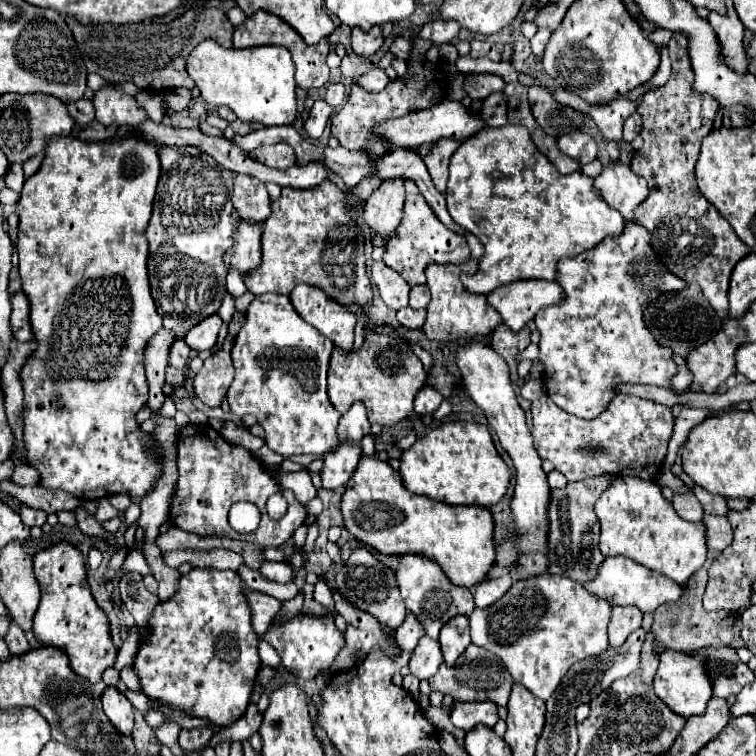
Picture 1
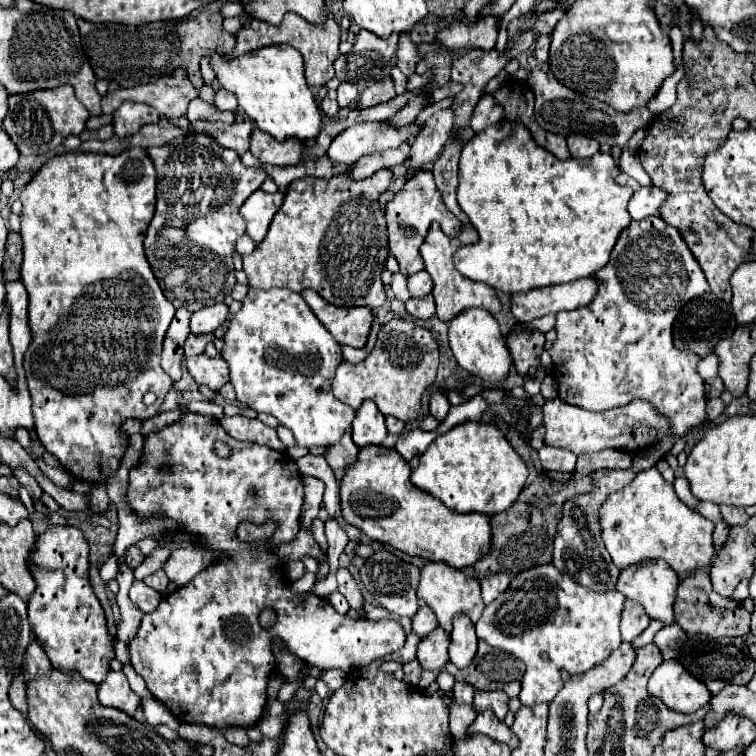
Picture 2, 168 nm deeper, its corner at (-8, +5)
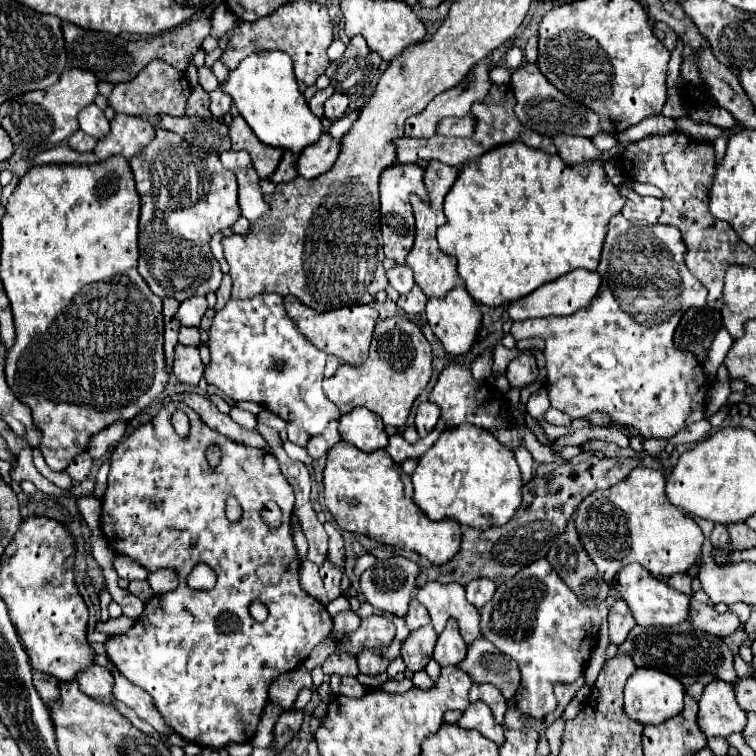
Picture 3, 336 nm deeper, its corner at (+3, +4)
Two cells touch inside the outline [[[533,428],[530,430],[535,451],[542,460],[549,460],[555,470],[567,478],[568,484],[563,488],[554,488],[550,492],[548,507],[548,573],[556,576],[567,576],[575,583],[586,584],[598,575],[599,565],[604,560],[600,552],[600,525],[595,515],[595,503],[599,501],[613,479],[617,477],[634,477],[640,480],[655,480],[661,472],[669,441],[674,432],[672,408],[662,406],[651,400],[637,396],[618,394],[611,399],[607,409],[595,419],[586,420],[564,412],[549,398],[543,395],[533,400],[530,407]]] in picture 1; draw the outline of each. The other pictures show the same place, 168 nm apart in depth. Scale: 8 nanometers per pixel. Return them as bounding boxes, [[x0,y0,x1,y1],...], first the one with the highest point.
[[530,394,674,482],[548,476,613,585]]

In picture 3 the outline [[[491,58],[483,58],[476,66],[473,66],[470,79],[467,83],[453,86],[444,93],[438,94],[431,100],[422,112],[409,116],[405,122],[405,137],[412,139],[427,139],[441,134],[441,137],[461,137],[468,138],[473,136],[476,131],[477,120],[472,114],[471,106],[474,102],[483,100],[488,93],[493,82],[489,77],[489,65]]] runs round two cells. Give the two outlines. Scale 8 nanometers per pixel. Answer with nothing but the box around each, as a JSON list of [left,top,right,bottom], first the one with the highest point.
[[405,57,493,139],[437,111,477,138]]

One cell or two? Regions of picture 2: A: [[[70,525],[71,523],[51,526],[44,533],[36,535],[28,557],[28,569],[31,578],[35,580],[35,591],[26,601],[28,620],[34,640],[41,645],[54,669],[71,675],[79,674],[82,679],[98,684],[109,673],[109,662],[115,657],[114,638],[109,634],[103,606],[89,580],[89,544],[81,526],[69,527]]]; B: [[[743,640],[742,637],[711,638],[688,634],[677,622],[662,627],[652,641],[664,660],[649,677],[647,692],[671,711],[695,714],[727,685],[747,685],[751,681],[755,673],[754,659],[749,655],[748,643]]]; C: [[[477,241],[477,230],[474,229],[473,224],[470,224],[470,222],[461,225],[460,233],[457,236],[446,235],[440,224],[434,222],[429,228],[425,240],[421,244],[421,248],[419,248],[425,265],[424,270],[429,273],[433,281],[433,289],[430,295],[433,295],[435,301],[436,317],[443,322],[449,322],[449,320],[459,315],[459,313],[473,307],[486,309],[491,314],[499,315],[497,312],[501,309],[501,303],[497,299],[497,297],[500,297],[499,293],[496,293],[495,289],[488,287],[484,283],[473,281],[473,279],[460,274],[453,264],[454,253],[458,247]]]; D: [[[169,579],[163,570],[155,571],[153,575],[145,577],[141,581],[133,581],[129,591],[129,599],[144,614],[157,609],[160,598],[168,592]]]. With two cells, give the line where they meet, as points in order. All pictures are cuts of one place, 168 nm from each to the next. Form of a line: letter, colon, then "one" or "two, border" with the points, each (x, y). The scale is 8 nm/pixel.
A: one
B: two, border (664, 660), (674, 658), (706, 687), (711, 696)
C: one
D: two, border (142, 582), (150, 586), (161, 596)

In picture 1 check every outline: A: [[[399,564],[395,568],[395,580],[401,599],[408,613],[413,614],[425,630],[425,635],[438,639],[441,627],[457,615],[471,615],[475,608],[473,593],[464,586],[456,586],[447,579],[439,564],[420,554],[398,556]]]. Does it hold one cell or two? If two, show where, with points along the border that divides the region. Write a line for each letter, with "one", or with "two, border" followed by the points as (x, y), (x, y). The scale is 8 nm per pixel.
A: one

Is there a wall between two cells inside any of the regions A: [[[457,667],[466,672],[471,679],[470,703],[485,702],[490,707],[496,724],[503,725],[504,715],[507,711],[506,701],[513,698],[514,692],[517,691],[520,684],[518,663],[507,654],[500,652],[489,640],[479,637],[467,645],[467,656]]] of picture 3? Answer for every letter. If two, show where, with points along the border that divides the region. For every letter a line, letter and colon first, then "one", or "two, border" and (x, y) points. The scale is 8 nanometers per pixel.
A: two, border (472, 683), (489, 682), (506, 700)

